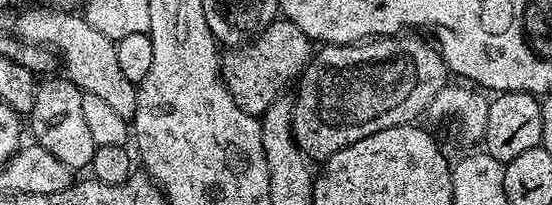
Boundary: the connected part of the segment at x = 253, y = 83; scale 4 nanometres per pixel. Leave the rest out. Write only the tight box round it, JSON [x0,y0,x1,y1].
[221,18,315,118]

